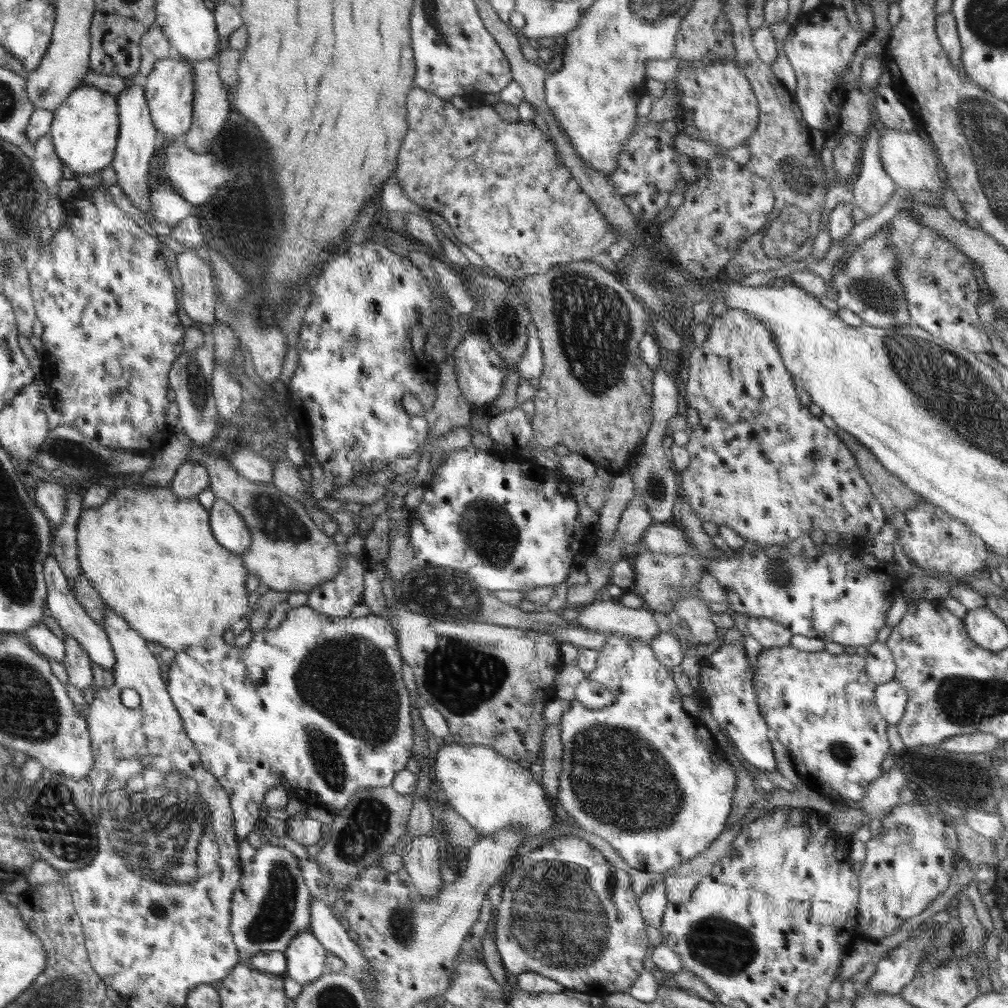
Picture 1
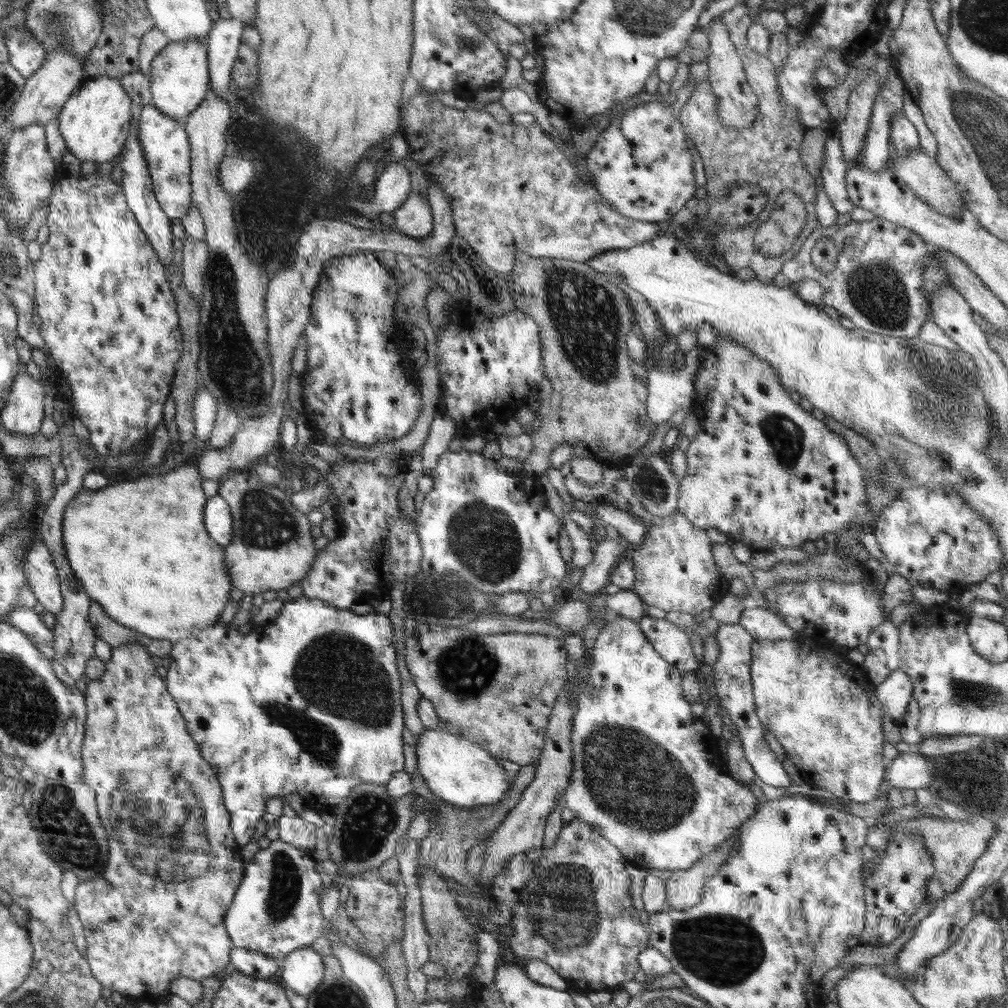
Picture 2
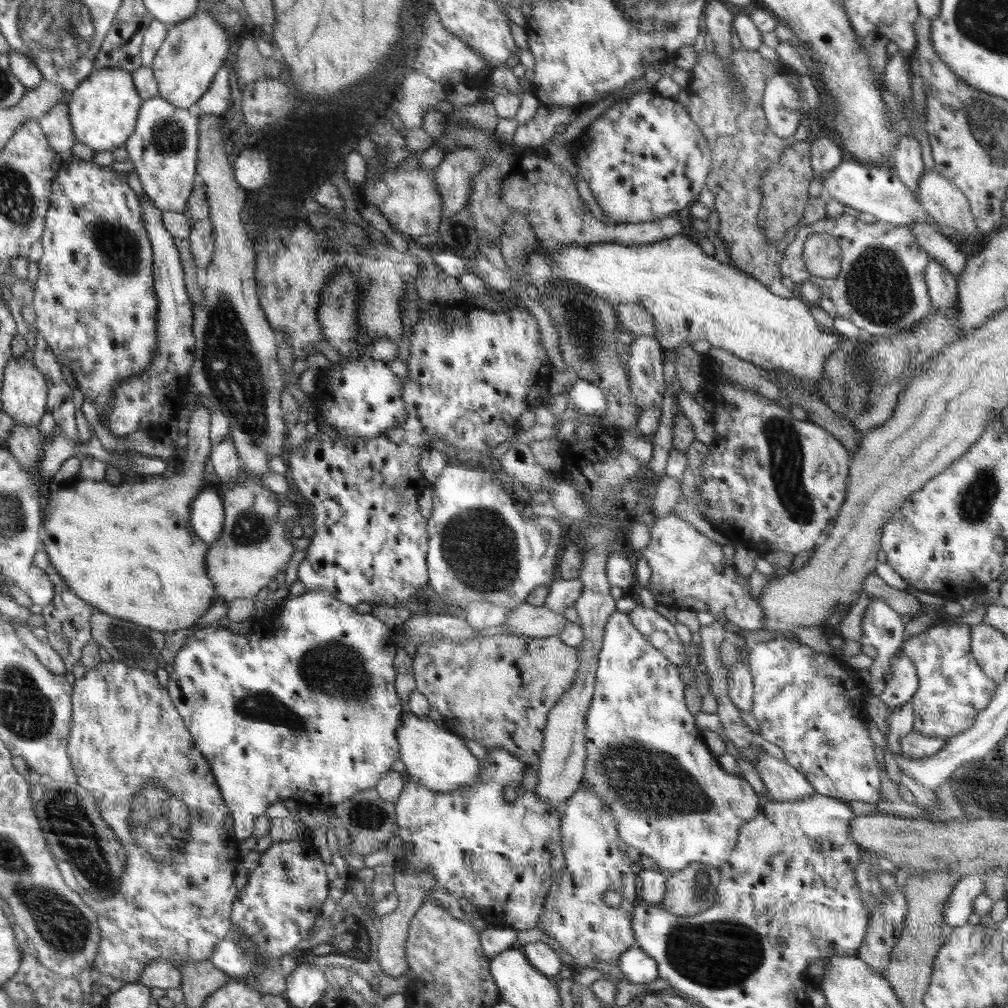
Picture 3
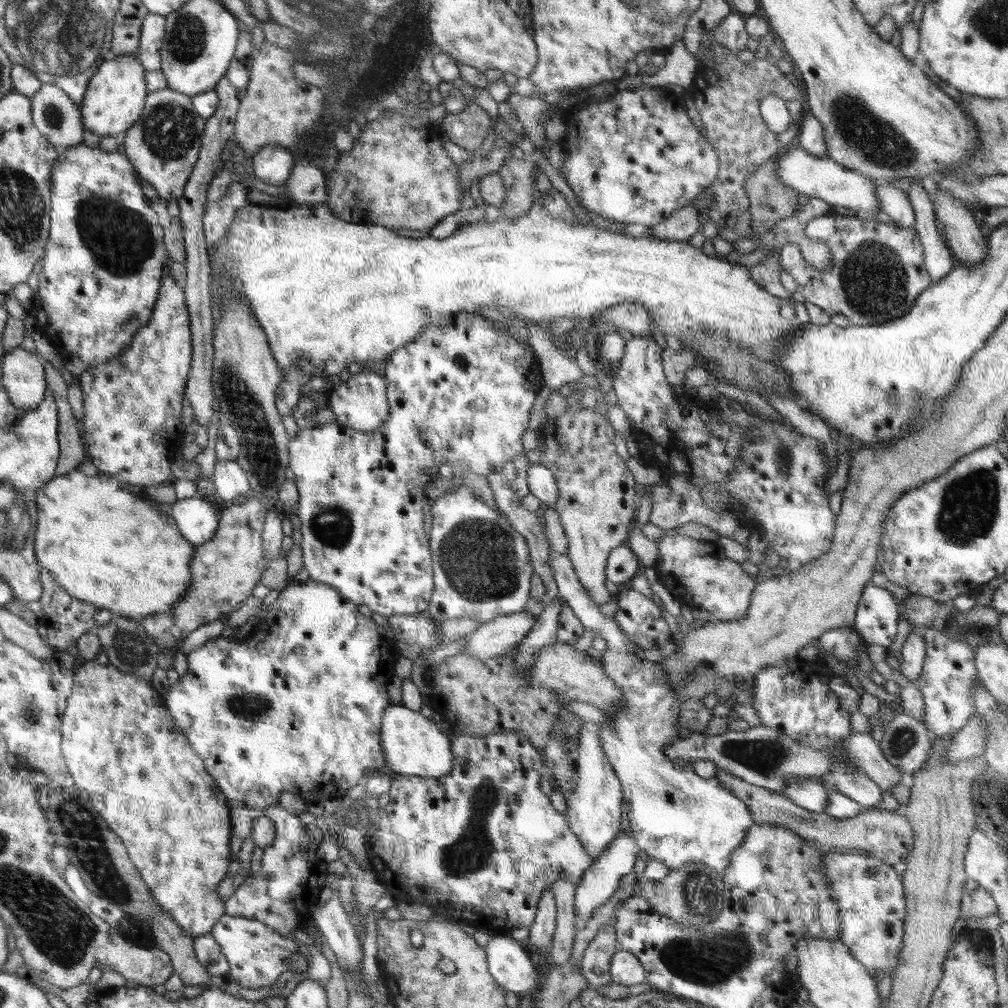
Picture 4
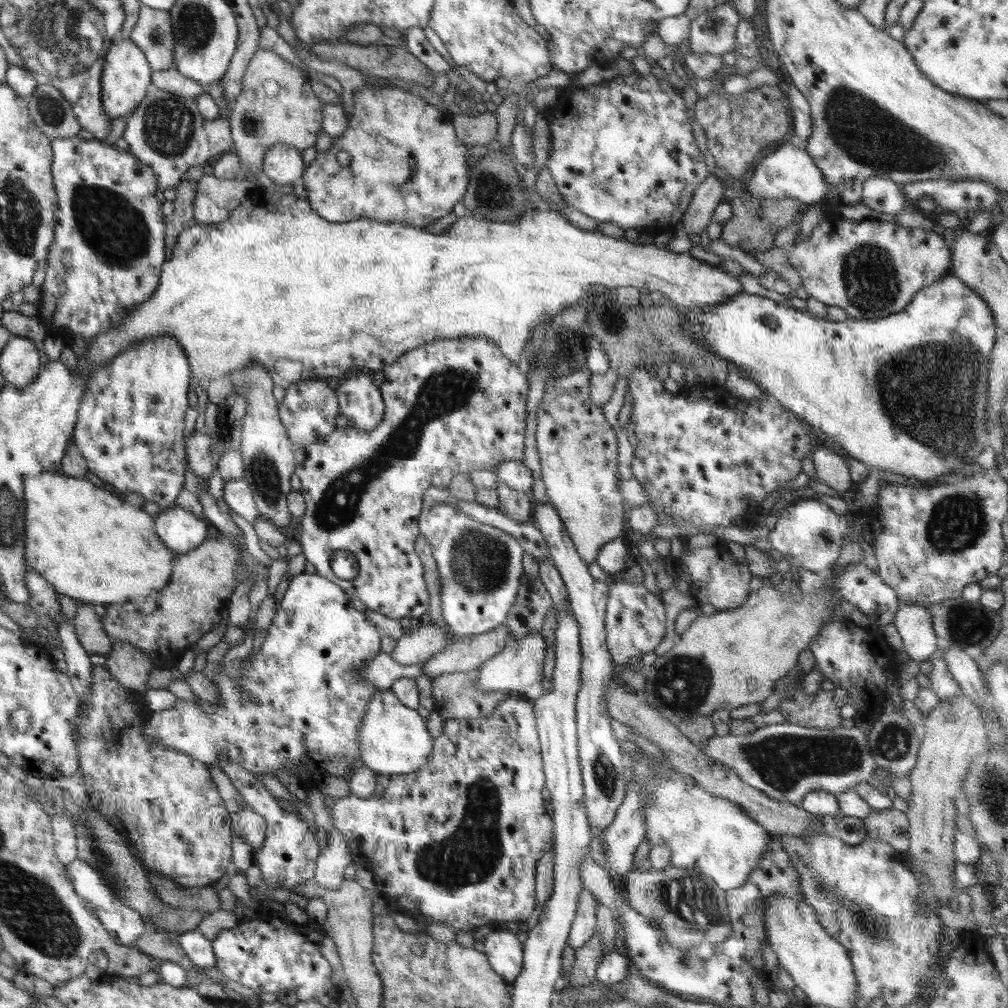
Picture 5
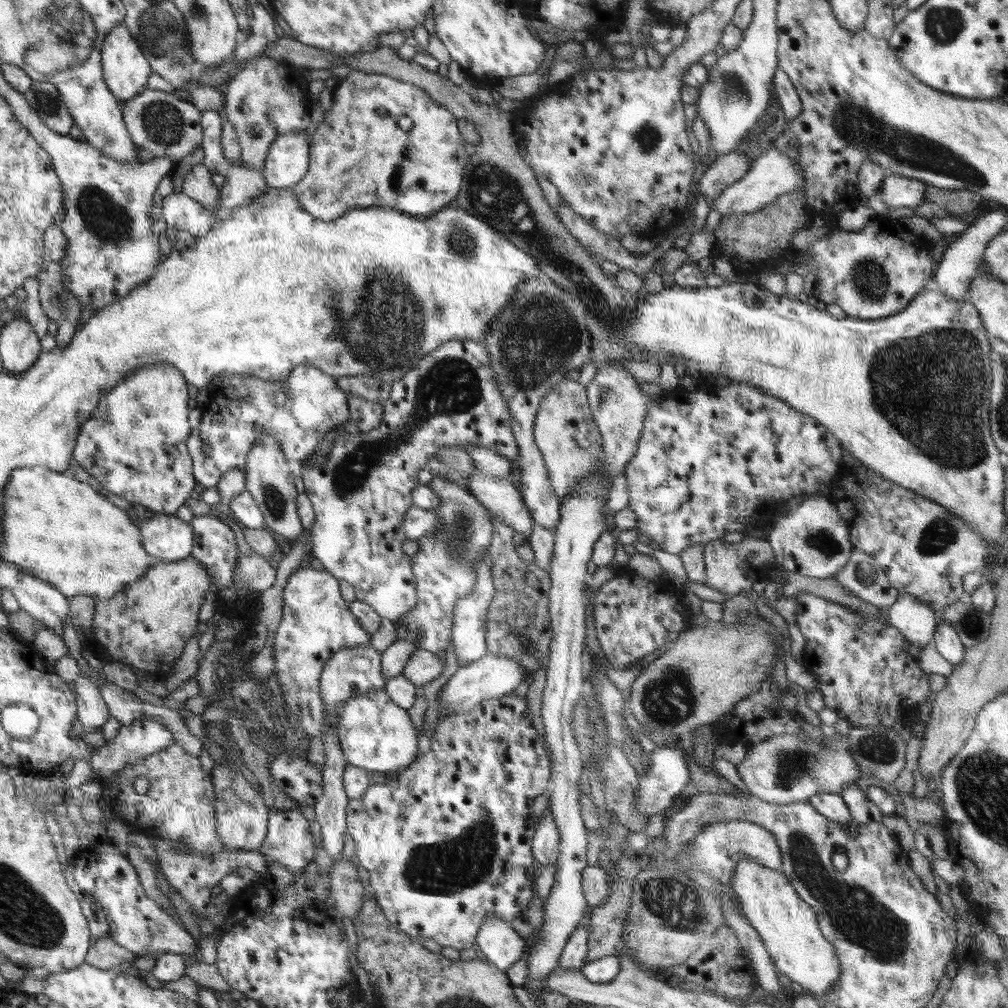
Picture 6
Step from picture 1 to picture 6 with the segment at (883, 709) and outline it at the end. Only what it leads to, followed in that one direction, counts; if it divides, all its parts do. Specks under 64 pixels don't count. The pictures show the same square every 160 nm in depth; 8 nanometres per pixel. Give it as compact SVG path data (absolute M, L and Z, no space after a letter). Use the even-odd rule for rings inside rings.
M899 595L886 612L889 624L902 632L908 644L924 649L934 639L934 631L938 625L936 614L916 596Z

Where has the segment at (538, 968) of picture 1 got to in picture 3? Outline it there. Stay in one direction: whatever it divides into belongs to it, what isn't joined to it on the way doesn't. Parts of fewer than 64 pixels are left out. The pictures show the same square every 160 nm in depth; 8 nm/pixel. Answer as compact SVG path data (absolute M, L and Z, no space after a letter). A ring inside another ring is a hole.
M581 782L580 788L568 798L565 805L567 808L561 817L561 848L566 865L560 875L552 876L550 890L537 926L550 938L554 938L560 944L560 948L574 958L574 961L569 963L572 972L576 964L588 968L595 968L594 962L617 965L620 955L635 946L632 911L638 900L638 877L632 873L627 844L619 837L613 812L603 803L597 792ZM608 890L618 892L621 896L621 902L616 908L607 906L604 902L604 894Z

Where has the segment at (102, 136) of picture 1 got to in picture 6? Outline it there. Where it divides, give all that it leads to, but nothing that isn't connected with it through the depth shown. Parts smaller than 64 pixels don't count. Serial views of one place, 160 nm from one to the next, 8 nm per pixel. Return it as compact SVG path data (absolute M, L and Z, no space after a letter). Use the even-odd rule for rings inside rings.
M118 23L105 38L104 46L101 48L101 63L104 65L104 78L112 96L120 102L128 102L142 93L142 88L146 86L148 76L152 74L152 68L138 43L134 40L131 32L124 26L124 23Z

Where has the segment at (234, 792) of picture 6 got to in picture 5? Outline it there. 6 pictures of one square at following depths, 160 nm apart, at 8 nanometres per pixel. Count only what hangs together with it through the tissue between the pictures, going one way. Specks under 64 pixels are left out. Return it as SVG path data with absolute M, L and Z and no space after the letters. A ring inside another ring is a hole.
M250 805L230 815L231 835L243 838L254 850L259 849L268 838L268 822Z

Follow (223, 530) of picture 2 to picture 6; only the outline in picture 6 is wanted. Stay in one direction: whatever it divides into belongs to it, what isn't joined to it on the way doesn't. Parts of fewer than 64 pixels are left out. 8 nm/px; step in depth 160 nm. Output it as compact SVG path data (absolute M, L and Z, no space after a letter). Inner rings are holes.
M175 514L155 516L138 525L141 544L158 562L174 562L192 555L196 534L192 524L178 519Z

